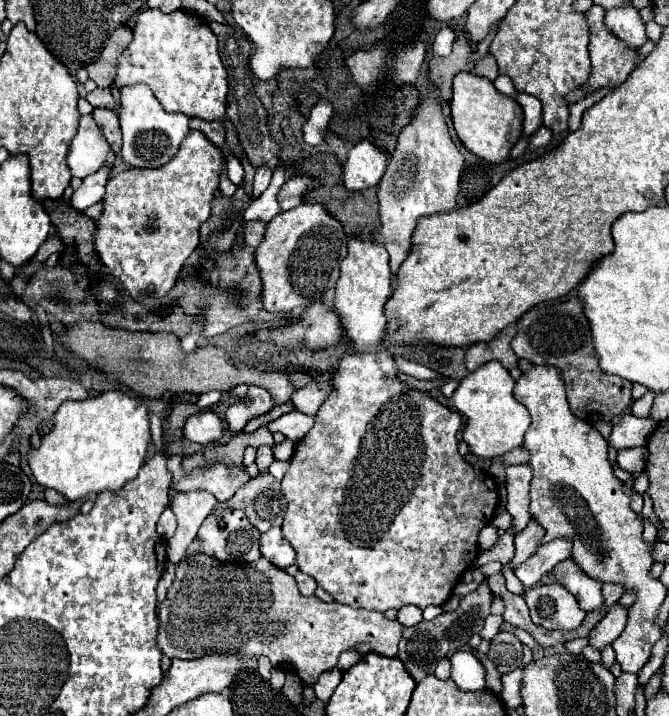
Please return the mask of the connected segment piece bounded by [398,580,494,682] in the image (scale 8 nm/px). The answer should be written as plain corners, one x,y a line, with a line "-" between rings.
484,580
478,590
466,594
460,598
460,606
454,612
444,612
438,618
426,622
418,622
416,626
404,628
402,638
400,638
400,650
398,650
398,658
404,662
408,674
412,674
412,678
418,682
420,678
428,676
434,672
436,662
444,656
448,656
450,652
454,654
456,650
460,650
462,646
468,644
470,636
478,634
484,626
486,616
490,614
490,606
492,606
492,596
494,592
488,586
488,580

